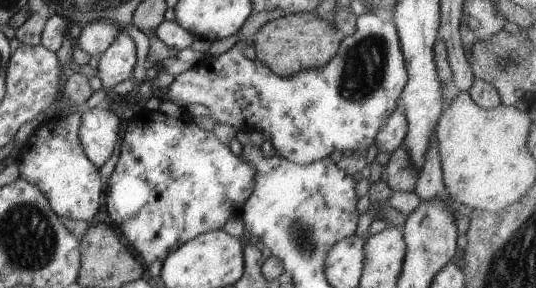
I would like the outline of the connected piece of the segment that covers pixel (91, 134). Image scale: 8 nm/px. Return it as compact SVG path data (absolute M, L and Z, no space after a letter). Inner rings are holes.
M104 105L87 109L80 119L78 139L86 157L102 167L110 157L118 137L120 117Z

